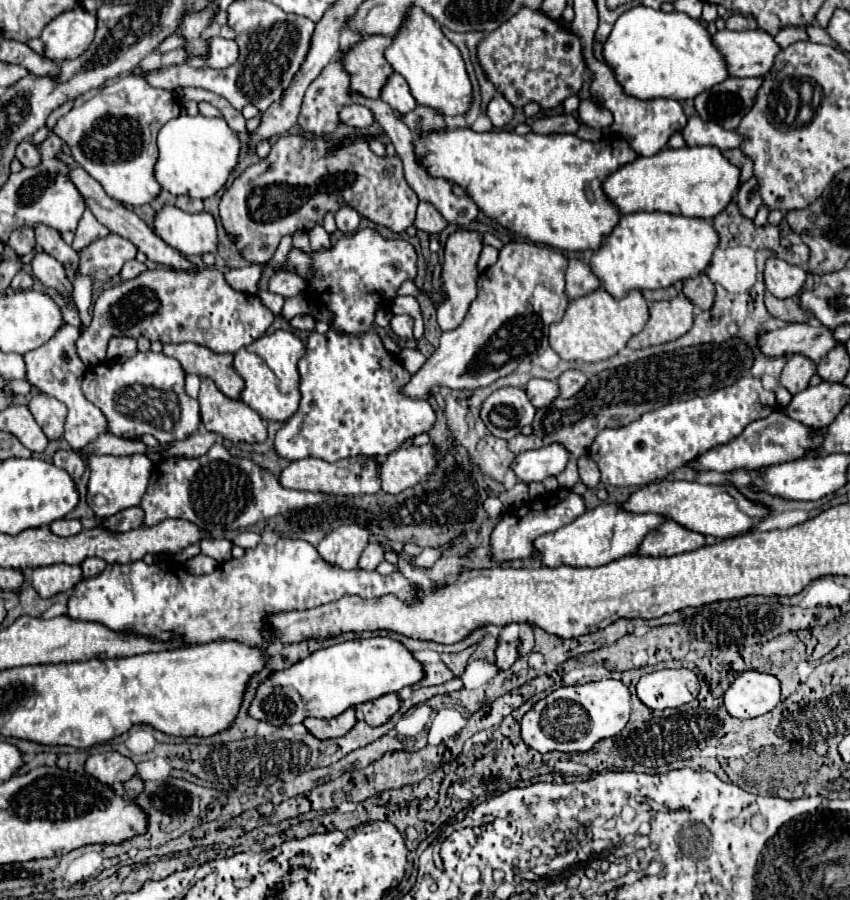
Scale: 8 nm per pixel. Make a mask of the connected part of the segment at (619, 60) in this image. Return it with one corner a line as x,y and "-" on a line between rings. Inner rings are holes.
645,5
633,7
617,19
609,39
603,45
603,55
607,63
613,67
617,81
623,85
625,93
637,99
657,99
657,97
679,99
679,101
695,99
699,93
723,83
729,77
725,55
715,47
709,31
701,21
679,11
663,13

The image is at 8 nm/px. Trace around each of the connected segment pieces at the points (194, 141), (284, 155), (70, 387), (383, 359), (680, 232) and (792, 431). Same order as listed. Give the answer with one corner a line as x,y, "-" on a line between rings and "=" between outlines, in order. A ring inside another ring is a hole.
179,115
161,127
157,147
159,161
155,175
161,187
171,195
209,199
227,185
227,179
239,163
243,143
223,117
209,119
203,115
=
301,133
279,137
273,143
271,153
235,179
219,203
223,229
233,239
241,257
249,263
267,263
273,257
281,237
297,231
311,231
315,225
323,225
327,213
337,213
341,207
351,207
361,217
367,217
393,233
403,233
409,225
413,225
419,199
403,177
401,161
377,157
369,149
369,139
371,137
355,137
349,145
345,145
343,139
305,137
=
65,325
55,337
53,337
53,361
47,357
49,345
41,345
39,349
33,349
29,353
23,355
25,359
25,367
27,367
27,375
25,379
39,389
39,393
45,393
49,397
55,397
59,401
63,401
67,405
68,414
65,420
64,438
73,449
83,447
85,443
89,443
91,439
95,439
97,435
105,433
105,417
101,415
101,411
97,411
97,407
93,403
89,403
81,391
81,387
77,387
77,363
65,363
65,361
77,361
77,357
73,359
73,341
81,335
81,327
69,327
=
329,329
325,335
313,331
305,347
305,355
299,361
301,405
299,411
289,421
285,421
285,425
275,435
275,451
279,457
289,461
319,457
335,463
355,455
389,455
397,451
407,439
429,433
429,429
435,425
437,415
431,403
427,399
413,399
403,393
403,387
411,381
413,373
409,373
403,363
383,347
375,329
359,335
339,335
333,329
=
631,213
623,215
619,225
605,239
603,247
593,253
591,267
603,281
603,287
617,299
633,289
661,289
675,281
695,279
701,275
719,247
715,227
699,217
671,213
=
777,409
769,417
745,427
745,431
737,439
733,439
725,445
713,447
705,455
701,455
701,459
695,459
689,465
695,467
695,469
701,469
701,471
719,471
719,473
729,473
733,469
753,469
753,471
757,471
757,469
765,469
769,465
799,459
799,457
805,455
807,449
817,447
817,443
821,443
821,433
813,435
809,427
789,419
781,409

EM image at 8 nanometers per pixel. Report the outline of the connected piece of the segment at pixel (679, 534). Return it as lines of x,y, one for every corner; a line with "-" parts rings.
673,521
661,523
657,529
645,535
635,555
641,557
671,557
687,551
695,551
703,547
705,537
701,533
693,533
683,529

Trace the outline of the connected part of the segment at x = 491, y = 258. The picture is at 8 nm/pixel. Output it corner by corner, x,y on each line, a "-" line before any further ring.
487,245
487,247
481,251
481,257
479,257
479,269
485,271
485,269
491,267
493,263
497,263
497,259
499,259
499,249

